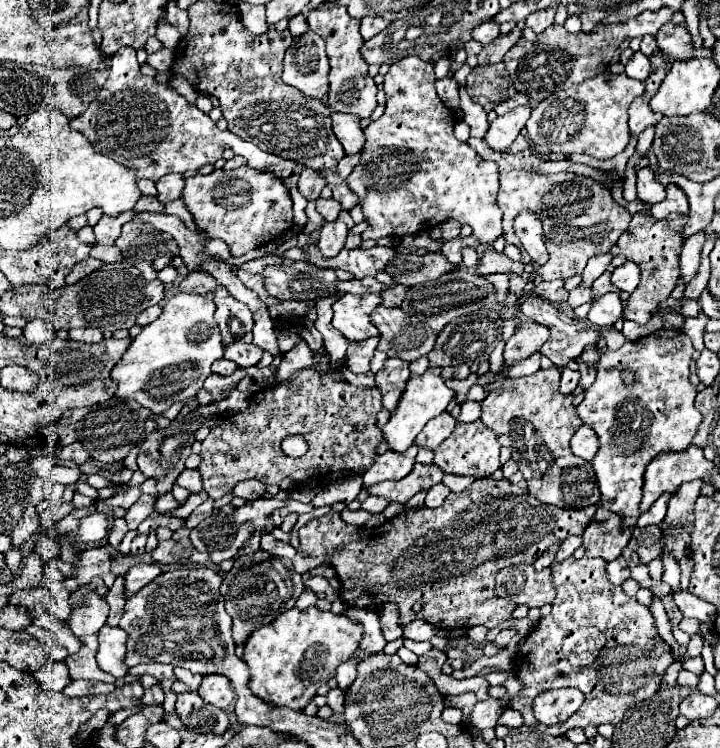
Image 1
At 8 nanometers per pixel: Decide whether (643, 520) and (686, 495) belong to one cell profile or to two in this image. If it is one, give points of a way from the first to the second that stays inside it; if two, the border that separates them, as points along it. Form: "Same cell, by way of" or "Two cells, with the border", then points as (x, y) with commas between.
Two cells, with the border (660, 526), (660, 523), (662, 523), (664, 517), (666, 516), (668, 510), (668, 503), (670, 502), (670, 499), (672, 499), (673, 493)

